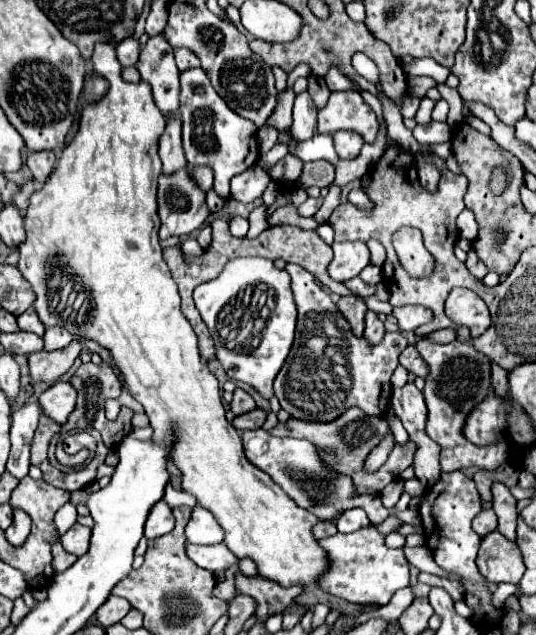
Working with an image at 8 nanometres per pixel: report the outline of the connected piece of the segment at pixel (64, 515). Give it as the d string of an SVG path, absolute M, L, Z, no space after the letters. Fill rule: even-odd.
M65 503L65 505L57 511L57 515L55 515L55 525L57 525L59 537L75 523L75 519L77 519L77 509L75 509L75 505L73 505L73 503Z

